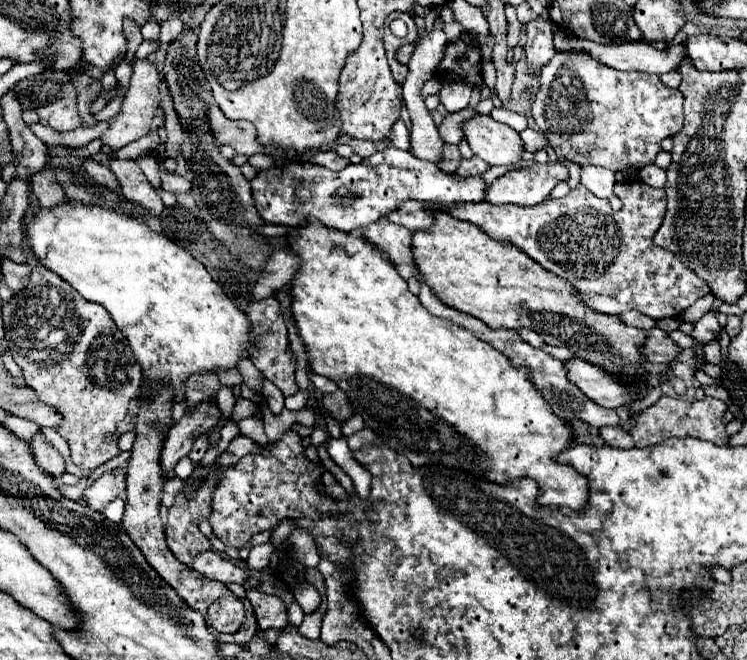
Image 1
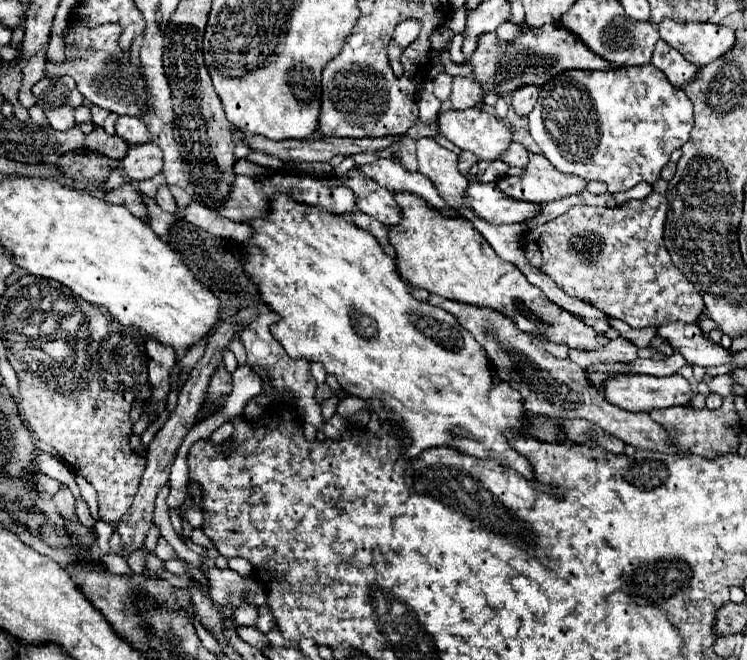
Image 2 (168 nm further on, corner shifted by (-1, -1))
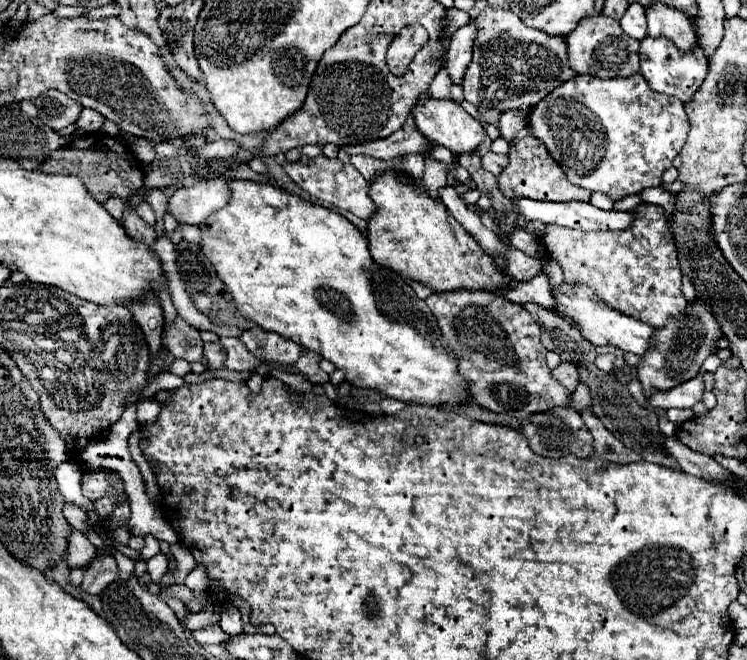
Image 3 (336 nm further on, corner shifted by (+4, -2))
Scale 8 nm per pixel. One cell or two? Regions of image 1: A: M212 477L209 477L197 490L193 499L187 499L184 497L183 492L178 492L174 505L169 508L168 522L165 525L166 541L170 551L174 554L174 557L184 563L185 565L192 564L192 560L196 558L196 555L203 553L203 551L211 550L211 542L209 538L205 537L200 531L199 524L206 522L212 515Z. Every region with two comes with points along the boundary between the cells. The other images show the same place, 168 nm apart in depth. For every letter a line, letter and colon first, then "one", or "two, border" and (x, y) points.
A: one

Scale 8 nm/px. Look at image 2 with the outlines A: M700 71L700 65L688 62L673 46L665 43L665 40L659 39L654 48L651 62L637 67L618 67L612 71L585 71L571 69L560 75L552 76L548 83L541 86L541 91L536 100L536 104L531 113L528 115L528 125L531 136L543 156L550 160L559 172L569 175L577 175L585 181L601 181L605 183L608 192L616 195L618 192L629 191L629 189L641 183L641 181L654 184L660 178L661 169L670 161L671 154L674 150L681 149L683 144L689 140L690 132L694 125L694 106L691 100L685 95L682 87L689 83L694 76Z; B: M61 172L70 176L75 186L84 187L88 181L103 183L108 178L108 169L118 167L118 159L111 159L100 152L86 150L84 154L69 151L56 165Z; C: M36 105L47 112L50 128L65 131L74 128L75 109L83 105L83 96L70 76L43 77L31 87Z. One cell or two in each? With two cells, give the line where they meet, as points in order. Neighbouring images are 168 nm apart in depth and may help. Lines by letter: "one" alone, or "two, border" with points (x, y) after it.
A: two, border (650, 63), (657, 67), (673, 86), (681, 88)
B: one
C: one

